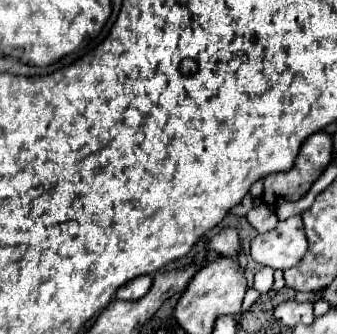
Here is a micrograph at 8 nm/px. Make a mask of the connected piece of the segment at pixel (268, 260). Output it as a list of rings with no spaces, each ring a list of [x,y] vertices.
[[[301,217],[279,221],[275,229],[259,233],[251,241],[251,257],[271,269],[289,269],[301,261],[307,251],[307,237]]]

